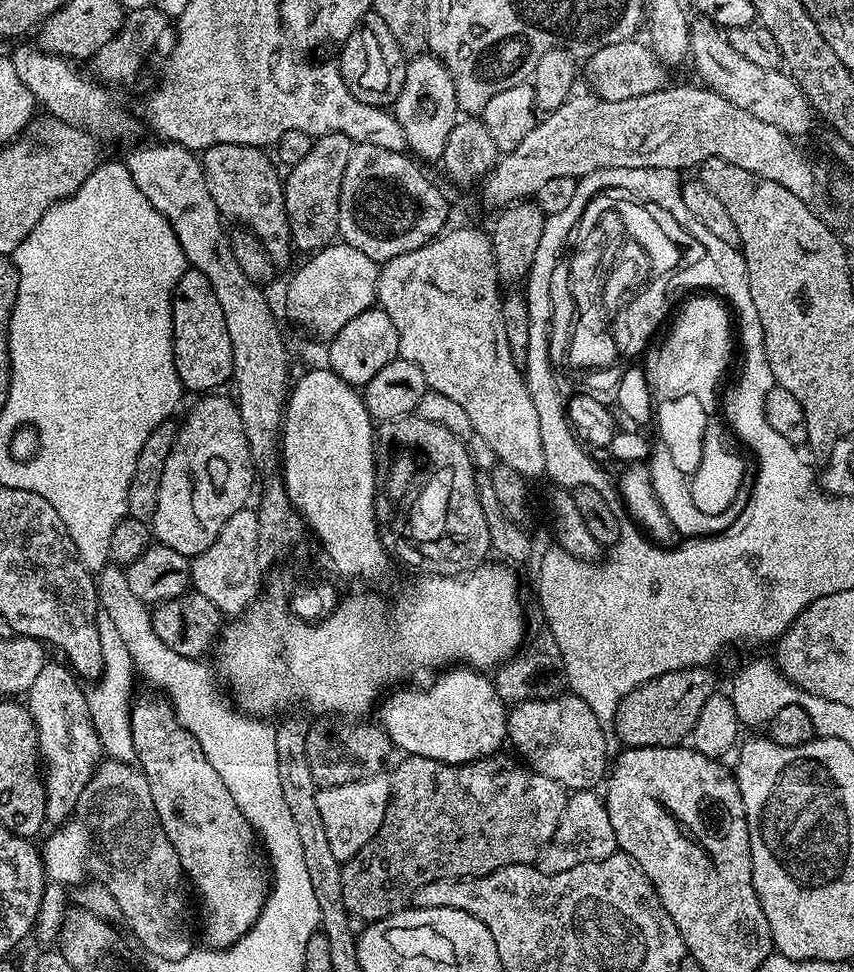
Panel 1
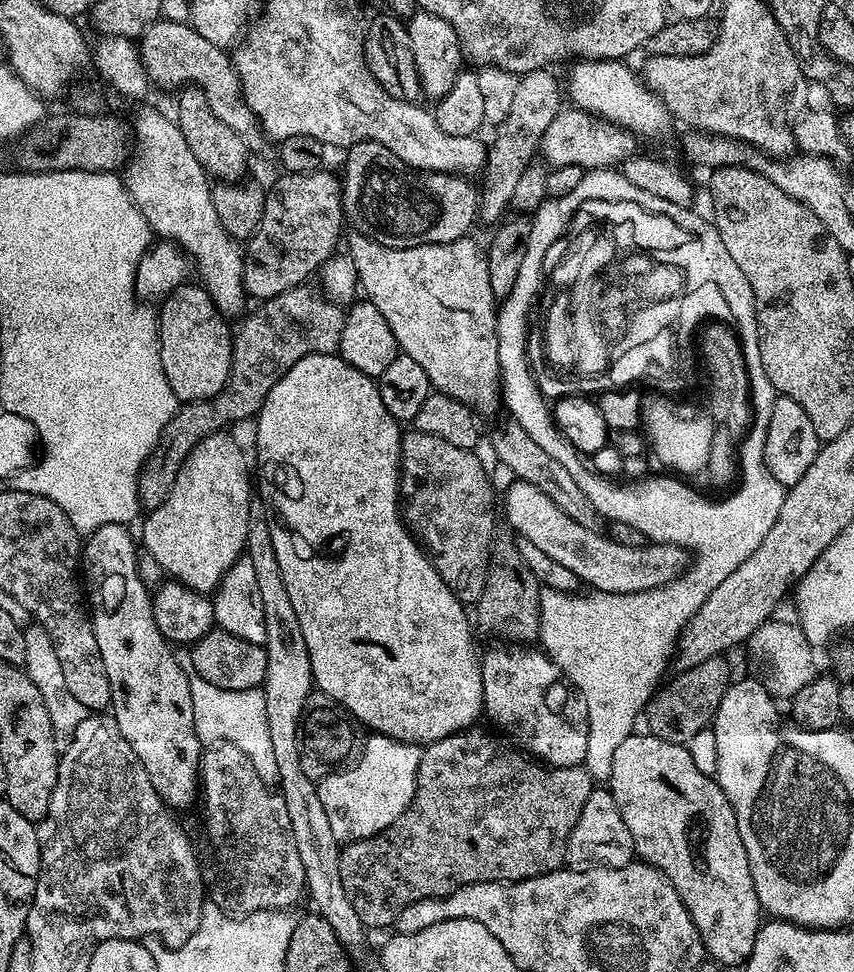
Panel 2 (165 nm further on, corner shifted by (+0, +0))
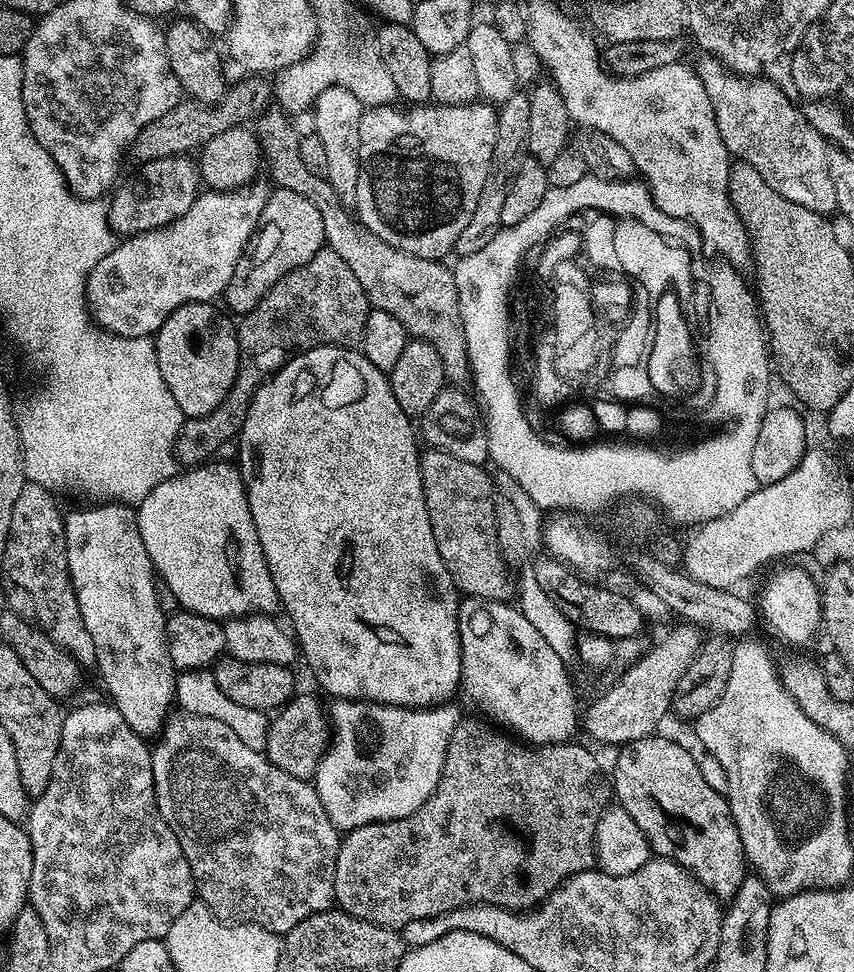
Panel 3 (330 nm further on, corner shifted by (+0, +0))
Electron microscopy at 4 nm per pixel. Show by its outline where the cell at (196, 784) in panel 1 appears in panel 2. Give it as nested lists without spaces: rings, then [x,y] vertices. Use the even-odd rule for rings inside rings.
[[[107,524],[91,532],[82,544],[82,576],[86,581],[86,596],[90,601],[90,615],[92,617],[92,625],[94,626],[94,638],[98,638],[98,650],[102,654],[102,666],[110,678],[110,690],[112,691],[110,714],[116,719],[118,730],[122,730],[122,738],[126,738],[126,742],[130,742],[130,750],[134,750],[138,762],[142,762],[142,766],[154,786],[154,790],[158,790],[158,794],[164,799],[169,809],[177,810],[176,808],[188,807],[195,798],[197,801],[202,741],[200,735],[196,732],[196,728],[192,725],[192,699],[190,698],[190,682],[188,681],[189,673],[186,671],[186,668],[184,672],[183,666],[176,661],[176,656],[172,653],[174,651],[173,645],[158,630],[158,622],[154,622],[154,610],[152,609],[150,589],[142,582],[142,578],[138,578],[138,570],[136,569],[138,544],[137,541],[136,544],[132,541],[132,536],[128,531],[129,529],[123,524]]]

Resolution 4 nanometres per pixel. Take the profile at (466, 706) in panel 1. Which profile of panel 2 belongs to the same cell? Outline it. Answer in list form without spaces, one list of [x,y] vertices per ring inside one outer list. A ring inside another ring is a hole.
[[[330,352],[326,354],[309,354],[306,358],[294,362],[294,366],[290,366],[290,370],[286,370],[286,374],[276,381],[276,384],[270,390],[270,394],[266,394],[264,405],[261,406],[260,411],[256,413],[254,423],[256,423],[254,480],[258,485],[259,499],[260,496],[264,499],[264,512],[262,512],[262,516],[263,519],[268,521],[268,533],[270,534],[270,542],[274,546],[274,558],[278,558],[278,570],[282,570],[282,582],[286,582],[286,594],[290,594],[290,606],[294,606],[294,614],[298,618],[298,626],[302,630],[302,638],[306,638],[306,650],[310,658],[313,685],[315,685],[319,691],[326,693],[330,698],[334,698],[339,702],[355,720],[360,721],[365,729],[372,728],[368,730],[382,736],[389,736],[395,740],[402,740],[405,744],[427,746],[433,744],[435,740],[442,740],[447,736],[453,736],[456,732],[463,732],[465,728],[473,727],[473,725],[479,721],[476,719],[482,716],[484,712],[482,674],[480,673],[481,657],[478,655],[478,652],[476,656],[476,644],[472,641],[473,621],[470,619],[470,612],[466,605],[455,596],[450,590],[450,586],[446,586],[446,582],[442,582],[442,574],[440,573],[439,567],[433,563],[427,551],[418,543],[417,537],[410,531],[409,525],[402,515],[402,493],[400,490],[400,437],[402,435],[402,428],[398,421],[392,417],[390,410],[386,410],[386,406],[382,406],[382,394],[380,393],[379,383],[377,383],[373,377],[362,374],[358,370],[354,370],[354,366],[350,366],[339,354]]]

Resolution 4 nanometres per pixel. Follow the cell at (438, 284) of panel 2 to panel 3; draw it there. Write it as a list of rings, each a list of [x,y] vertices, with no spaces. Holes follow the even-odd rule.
[[[340,84],[330,86],[322,90],[316,96],[314,111],[311,113],[314,135],[322,138],[322,146],[326,153],[326,179],[330,186],[334,186],[334,194],[345,206],[355,205],[358,194],[358,170],[360,169],[360,139],[358,138],[358,126],[365,112],[365,105],[350,94]]]

